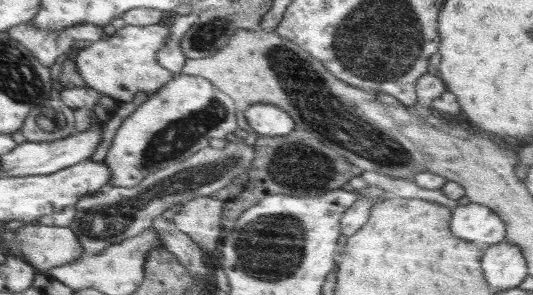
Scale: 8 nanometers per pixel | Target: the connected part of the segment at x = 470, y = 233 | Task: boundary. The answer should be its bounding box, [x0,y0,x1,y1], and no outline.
[449,202,506,248]

